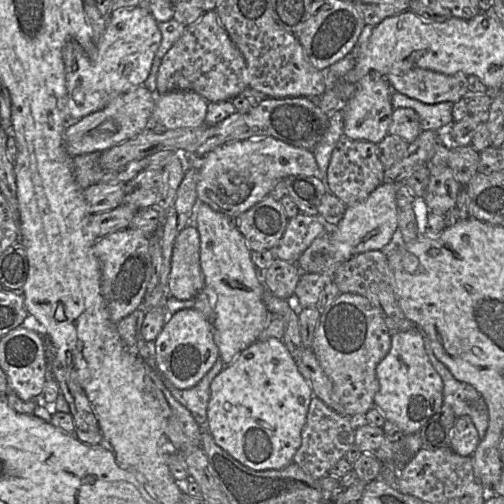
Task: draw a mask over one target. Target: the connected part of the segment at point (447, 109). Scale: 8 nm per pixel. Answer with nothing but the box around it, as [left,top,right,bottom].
[391,92,454,133]

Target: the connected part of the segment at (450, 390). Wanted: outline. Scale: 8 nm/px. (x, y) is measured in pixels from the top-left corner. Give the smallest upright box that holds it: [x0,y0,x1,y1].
[413,325,488,439]

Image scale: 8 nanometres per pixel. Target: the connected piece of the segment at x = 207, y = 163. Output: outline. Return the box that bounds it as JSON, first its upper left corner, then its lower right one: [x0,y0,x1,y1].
[197,137,319,218]

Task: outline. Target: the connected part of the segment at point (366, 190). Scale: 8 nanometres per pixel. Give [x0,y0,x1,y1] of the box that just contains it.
[327,135,385,206]

